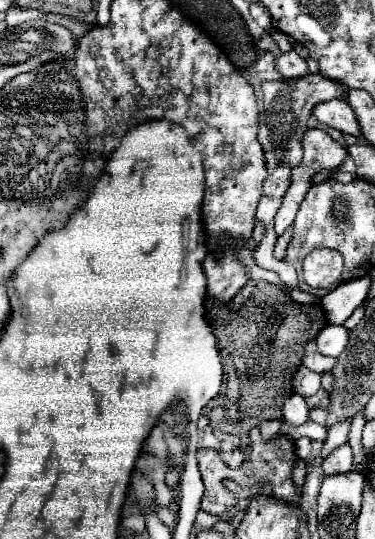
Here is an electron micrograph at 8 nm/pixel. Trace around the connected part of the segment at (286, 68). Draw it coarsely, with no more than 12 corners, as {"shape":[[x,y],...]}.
{"shape":[[292,49],[274,59],[276,71],[284,77],[308,73],[306,61]]}

